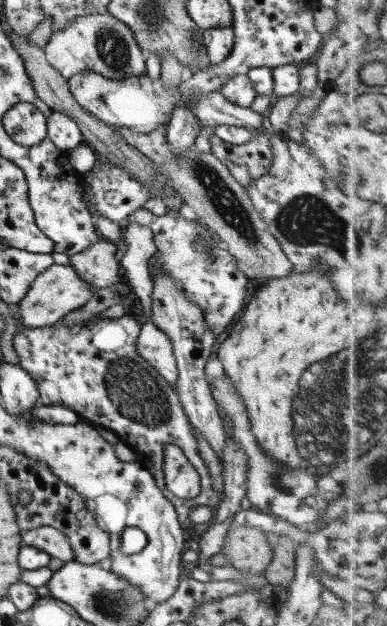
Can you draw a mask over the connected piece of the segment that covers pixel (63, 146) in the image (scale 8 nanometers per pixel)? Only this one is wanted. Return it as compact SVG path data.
M52 112L46 118L46 139L57 149L65 151L77 147L83 140L75 122L58 112Z

